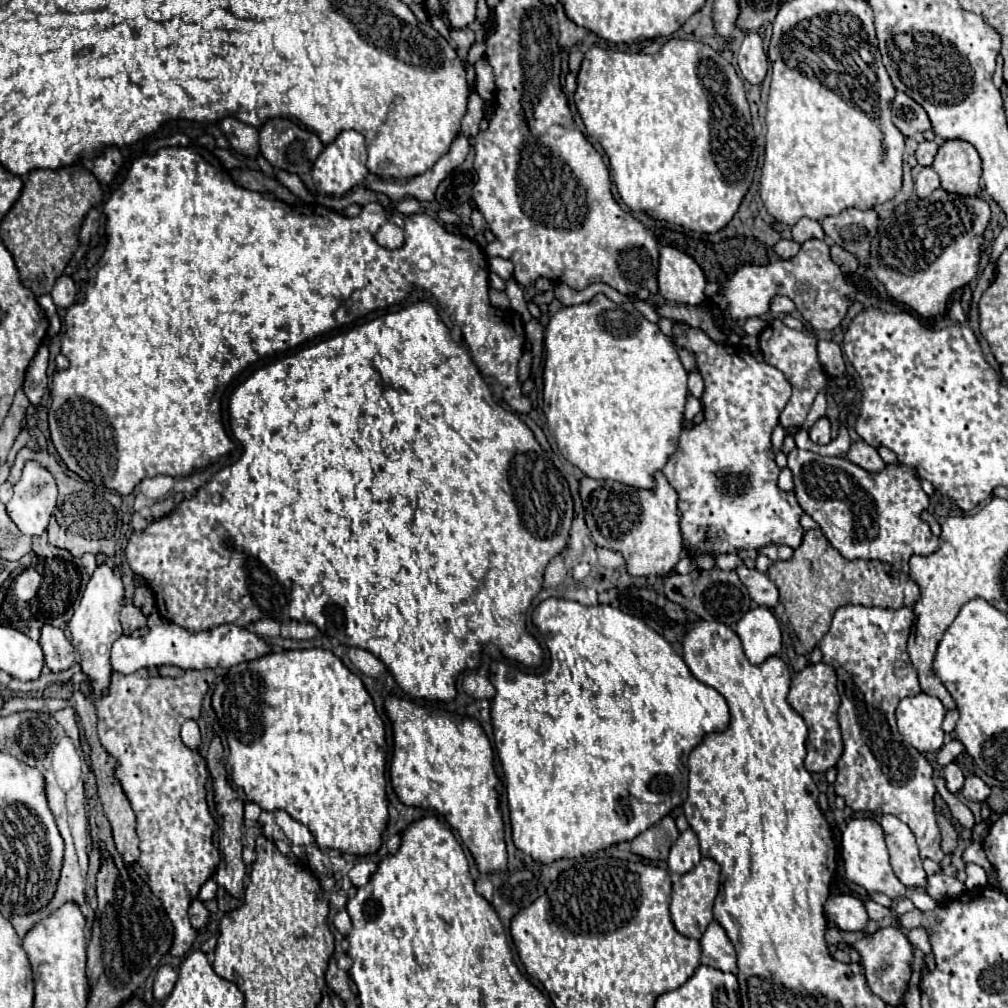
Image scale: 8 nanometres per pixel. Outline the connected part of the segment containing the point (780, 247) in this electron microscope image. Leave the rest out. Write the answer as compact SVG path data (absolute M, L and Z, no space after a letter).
M780 240L776 246L774 246L774 252L780 256L780 258L792 258L794 254L798 254L800 250L800 244L794 242L794 240Z

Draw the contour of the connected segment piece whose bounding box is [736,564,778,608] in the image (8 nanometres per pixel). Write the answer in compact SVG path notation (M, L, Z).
M740 564L736 568L736 574L740 576L742 584L748 588L750 598L758 604L758 606L766 606L766 608L774 608L778 604L778 588L770 582L770 578L766 574L760 574L758 570L750 570L744 564Z

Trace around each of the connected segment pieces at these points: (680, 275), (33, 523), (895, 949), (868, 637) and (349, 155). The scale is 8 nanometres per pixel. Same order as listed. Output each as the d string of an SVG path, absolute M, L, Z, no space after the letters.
M660 248L658 262L658 292L668 302L676 304L702 304L706 276L702 268L688 254L672 248Z
M36 462L24 466L20 482L14 486L14 496L6 504L8 516L26 536L42 536L56 508L56 482L50 472Z
M838 928L826 930L826 944L836 946L836 942L846 942L854 946L862 958L868 986L874 994L878 994L884 1002L898 1006L902 1002L902 994L906 990L906 982L910 976L910 960L912 960L912 948L906 940L906 936L900 932L900 928L882 928L872 936L862 936L860 932L842 932Z
M846 604L836 610L830 630L824 634L820 642L822 662L830 664L838 676L838 694L840 694L840 710L838 710L838 724L842 730L844 752L836 764L838 778L834 782L834 790L838 796L846 800L846 806L854 812L872 812L872 814L892 814L916 836L916 846L920 850L920 858L930 858L940 862L944 852L940 848L940 828L936 824L934 814L934 782L932 782L932 766L914 746L902 742L902 736L896 726L894 710L906 696L920 694L920 684L916 670L906 652L906 640L914 622L912 608L876 608L876 606L854 606Z
M356 130L340 132L338 138L322 150L322 154L316 158L316 162L312 166L314 186L318 188L318 192L330 194L330 196L348 194L352 188L356 188L364 182L366 174L368 174L368 168L366 168L366 142L364 142L364 136Z

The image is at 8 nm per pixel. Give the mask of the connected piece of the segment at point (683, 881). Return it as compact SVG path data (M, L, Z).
M702 858L694 870L686 872L672 888L670 916L676 930L688 938L700 940L706 926L712 922L712 904L720 886L720 866L712 858Z

